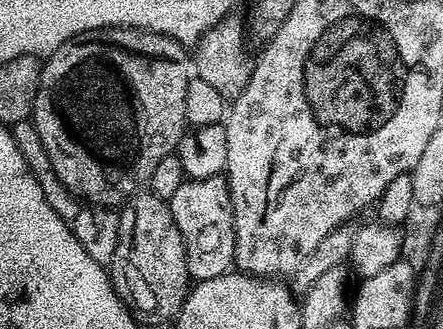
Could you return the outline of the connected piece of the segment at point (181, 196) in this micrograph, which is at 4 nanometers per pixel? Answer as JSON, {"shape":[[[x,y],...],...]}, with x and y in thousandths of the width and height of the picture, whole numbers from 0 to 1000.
{"shape":[[[506,532],[456,547],[420,544],[377,611],[395,687],[413,711],[422,821],[438,854],[494,845],[528,812],[530,687],[517,553]]]}

